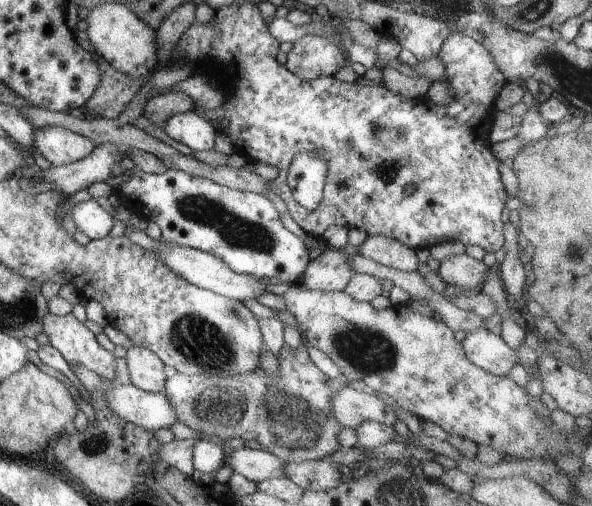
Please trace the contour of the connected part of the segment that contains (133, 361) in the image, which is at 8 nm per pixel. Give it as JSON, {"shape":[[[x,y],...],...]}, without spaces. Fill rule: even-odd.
{"shape":[[[131,346],[126,353],[131,384],[149,393],[165,390],[164,363],[151,350]]]}

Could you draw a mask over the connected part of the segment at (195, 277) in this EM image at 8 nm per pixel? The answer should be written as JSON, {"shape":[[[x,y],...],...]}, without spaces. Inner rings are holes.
{"shape":[[[160,240],[160,242],[161,247],[155,252],[155,255],[158,255],[158,259],[169,266],[170,270],[183,276],[189,283],[241,303],[244,300],[258,300],[262,294],[266,293],[267,284],[265,282],[247,274],[234,272],[223,260],[213,254],[170,244],[164,240]]]}

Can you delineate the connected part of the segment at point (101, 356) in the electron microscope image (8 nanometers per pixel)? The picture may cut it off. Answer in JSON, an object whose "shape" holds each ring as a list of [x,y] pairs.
{"shape":[[[71,312],[66,316],[46,313],[43,318],[43,332],[50,339],[50,344],[62,354],[70,366],[84,367],[99,374],[103,379],[116,381],[114,373],[115,357],[111,352],[102,348],[102,345],[97,341],[96,335],[86,325],[78,321]]]}

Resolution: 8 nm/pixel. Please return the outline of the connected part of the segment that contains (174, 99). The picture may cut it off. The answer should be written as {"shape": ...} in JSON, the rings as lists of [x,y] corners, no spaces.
{"shape":[[[180,90],[168,91],[148,100],[143,108],[143,116],[154,124],[165,126],[170,117],[178,113],[186,113],[193,107],[194,100],[188,94]]]}

